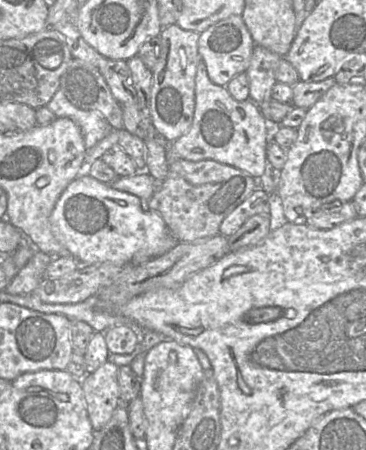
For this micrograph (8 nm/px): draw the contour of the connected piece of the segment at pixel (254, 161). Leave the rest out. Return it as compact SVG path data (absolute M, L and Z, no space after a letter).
M201 60L195 77L195 110L190 130L170 143L169 157L188 161L215 160L238 168L255 180L263 176L267 165L267 146L274 139L271 125L252 100L235 100L226 86L211 82L205 63Z

